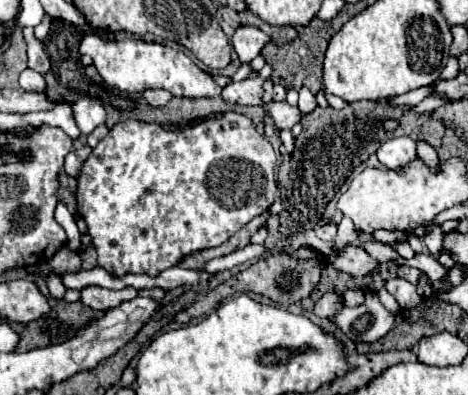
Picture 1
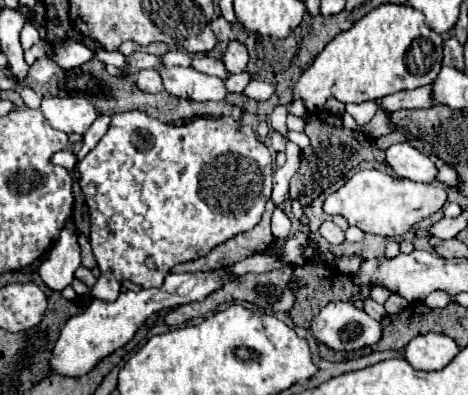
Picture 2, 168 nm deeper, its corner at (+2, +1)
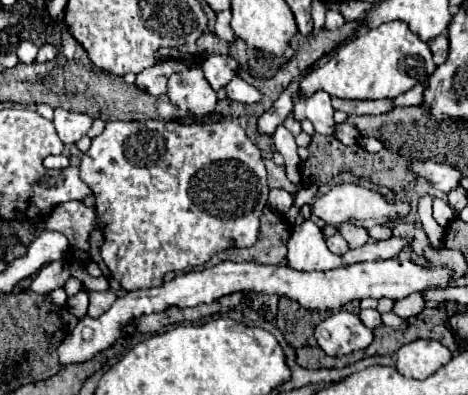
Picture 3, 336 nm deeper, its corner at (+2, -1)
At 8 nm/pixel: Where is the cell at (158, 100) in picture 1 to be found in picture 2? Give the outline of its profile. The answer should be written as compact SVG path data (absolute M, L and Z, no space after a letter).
M140 70L136 76L134 76L134 82L136 86L142 90L142 92L162 92L164 86L162 86L162 78L156 70Z

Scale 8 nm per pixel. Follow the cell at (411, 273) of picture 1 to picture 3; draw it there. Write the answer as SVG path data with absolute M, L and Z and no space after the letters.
M418 292L418 294L410 294L410 296L404 298L404 300L396 300L396 302L394 302L394 312L396 312L400 318L416 316L416 314L420 314L424 308L426 308L426 298L424 298L420 292Z

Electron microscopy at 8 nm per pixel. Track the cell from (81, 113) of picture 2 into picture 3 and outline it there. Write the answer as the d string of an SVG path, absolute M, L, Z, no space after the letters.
M64 108L54 110L54 126L64 144L74 144L82 136L86 136L88 128L92 126L92 118L80 112L70 112Z

